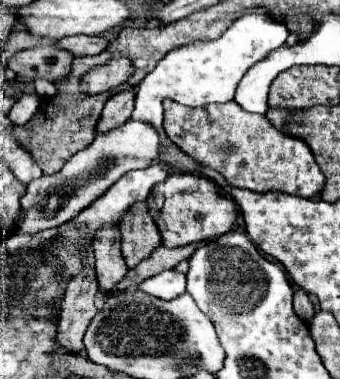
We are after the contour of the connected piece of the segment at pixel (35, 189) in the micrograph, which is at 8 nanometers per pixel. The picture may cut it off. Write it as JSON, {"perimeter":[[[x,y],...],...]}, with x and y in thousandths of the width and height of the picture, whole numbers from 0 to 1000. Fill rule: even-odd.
{"perimeter":[[[371,322],[324,348],[282,348],[271,380],[224,401],[176,454],[124,464],[82,485],[76,512],[65,517],[65,565],[53,575],[53,612],[118,612],[135,602],[165,602],[171,591],[206,580],[235,549],[253,549],[276,533],[324,485],[353,464],[400,443],[435,443],[465,422],[471,406],[471,359],[453,338],[418,322]]]}

